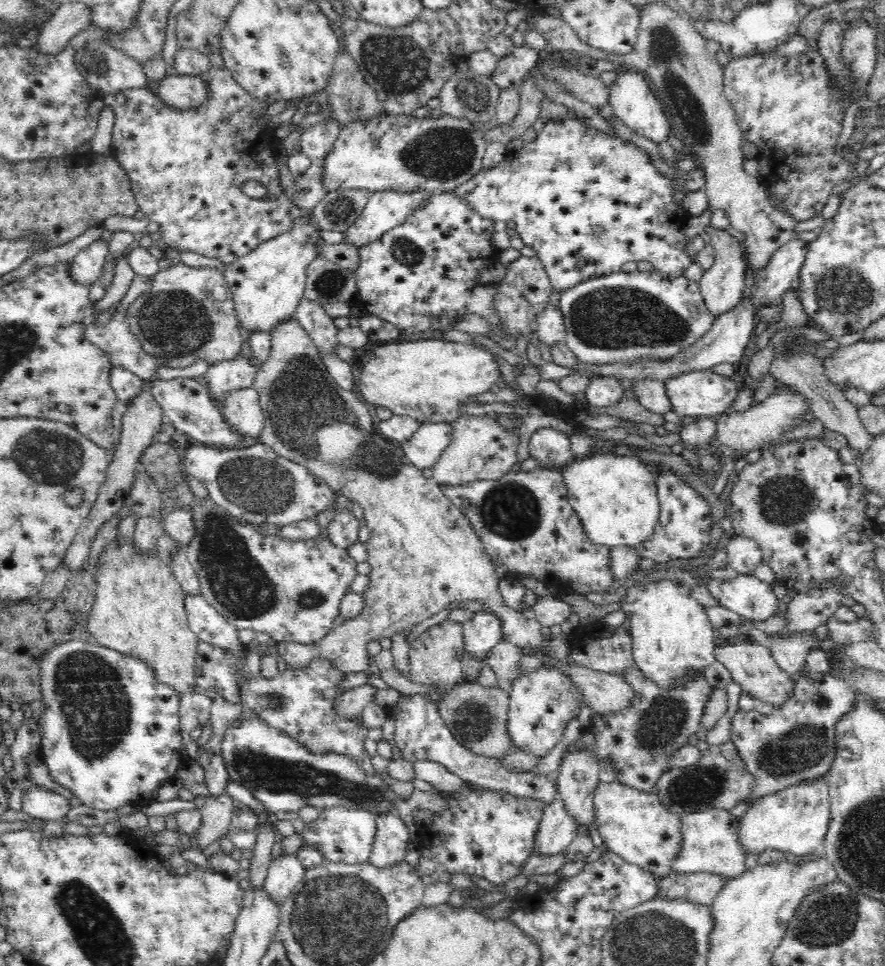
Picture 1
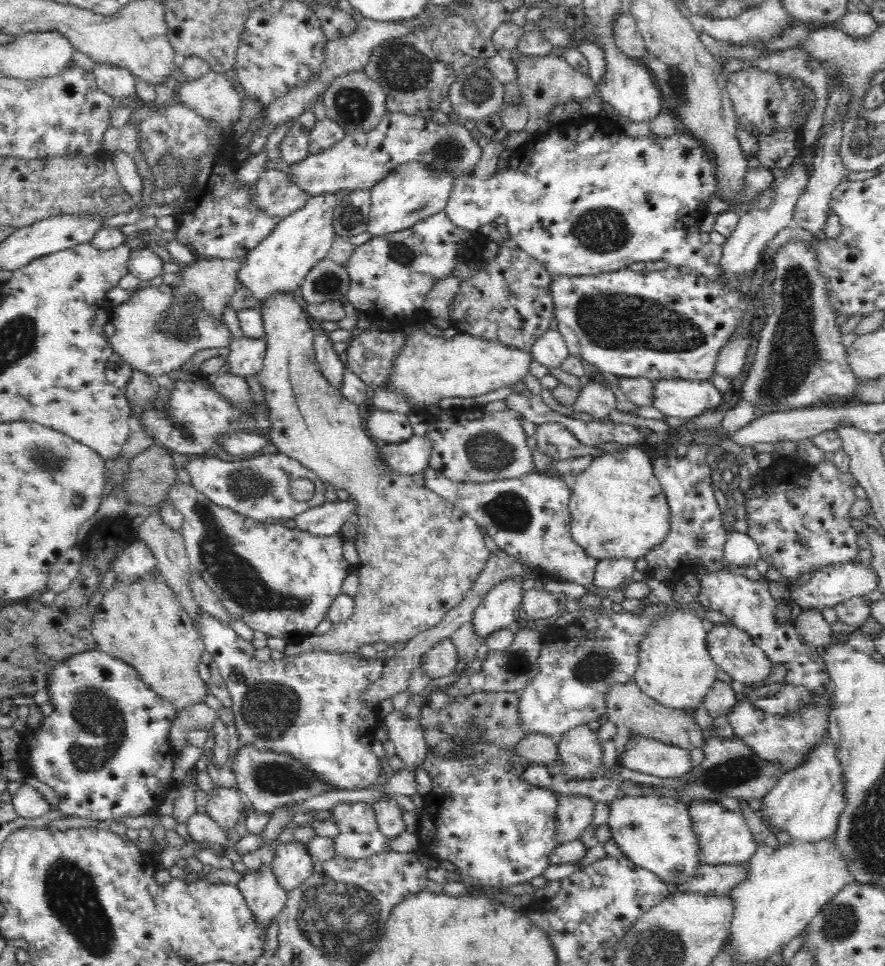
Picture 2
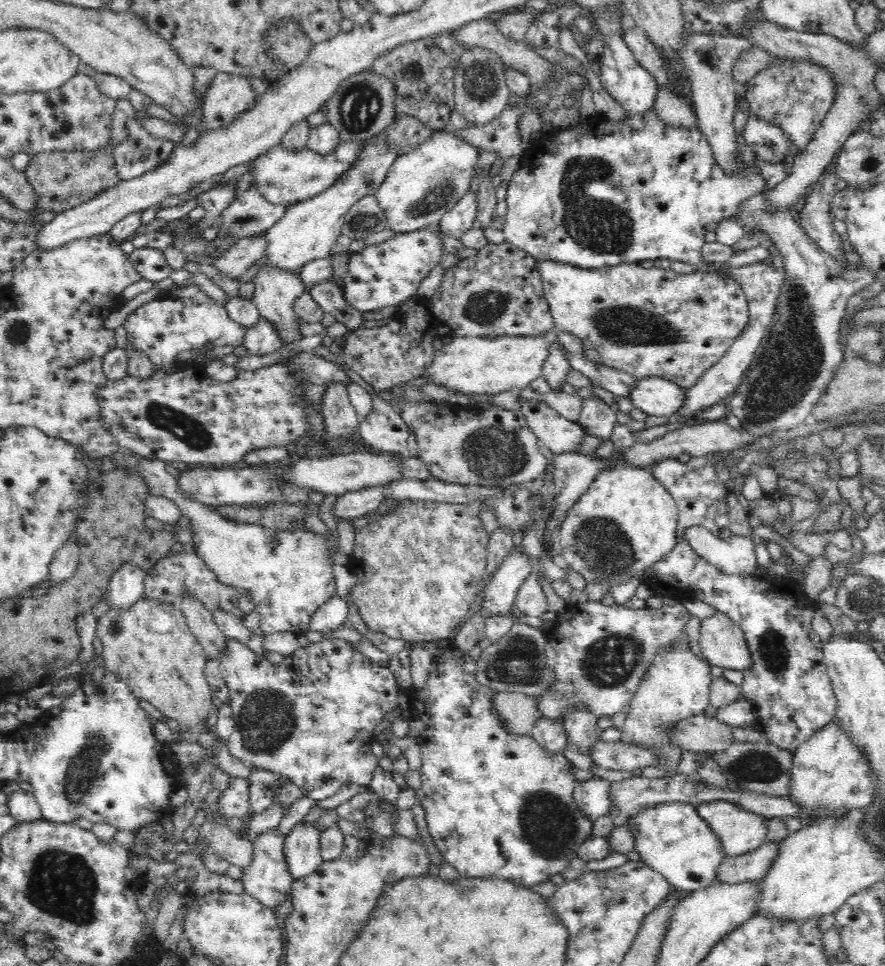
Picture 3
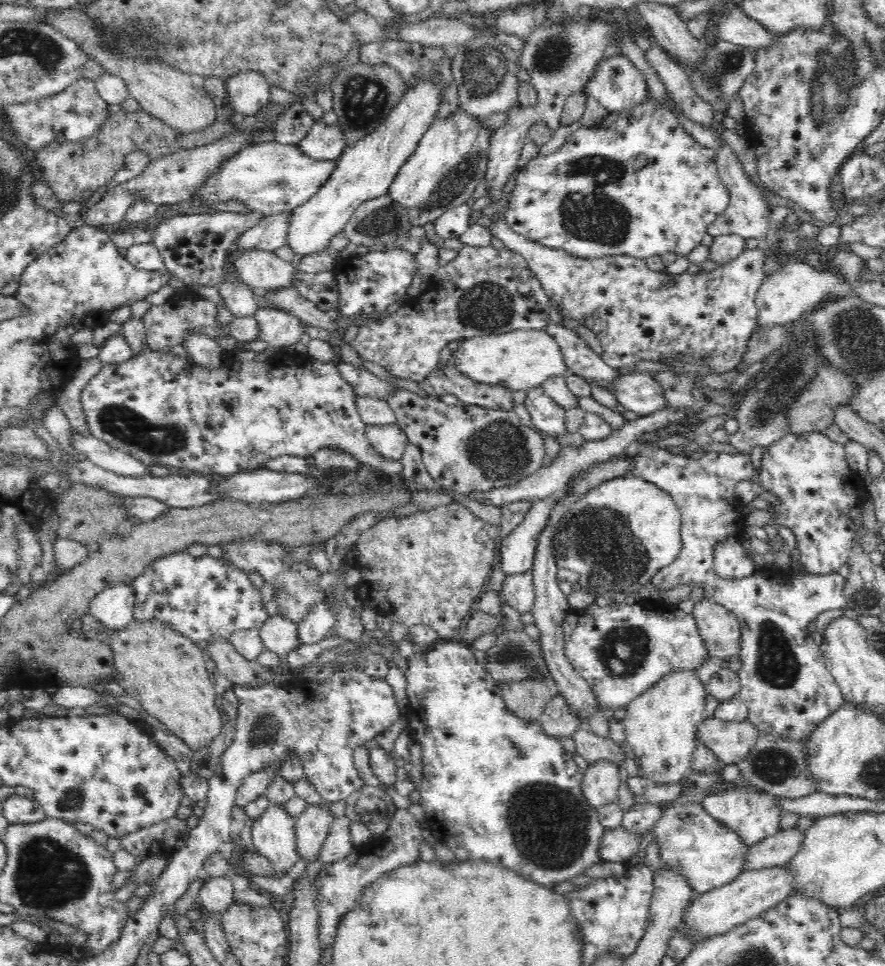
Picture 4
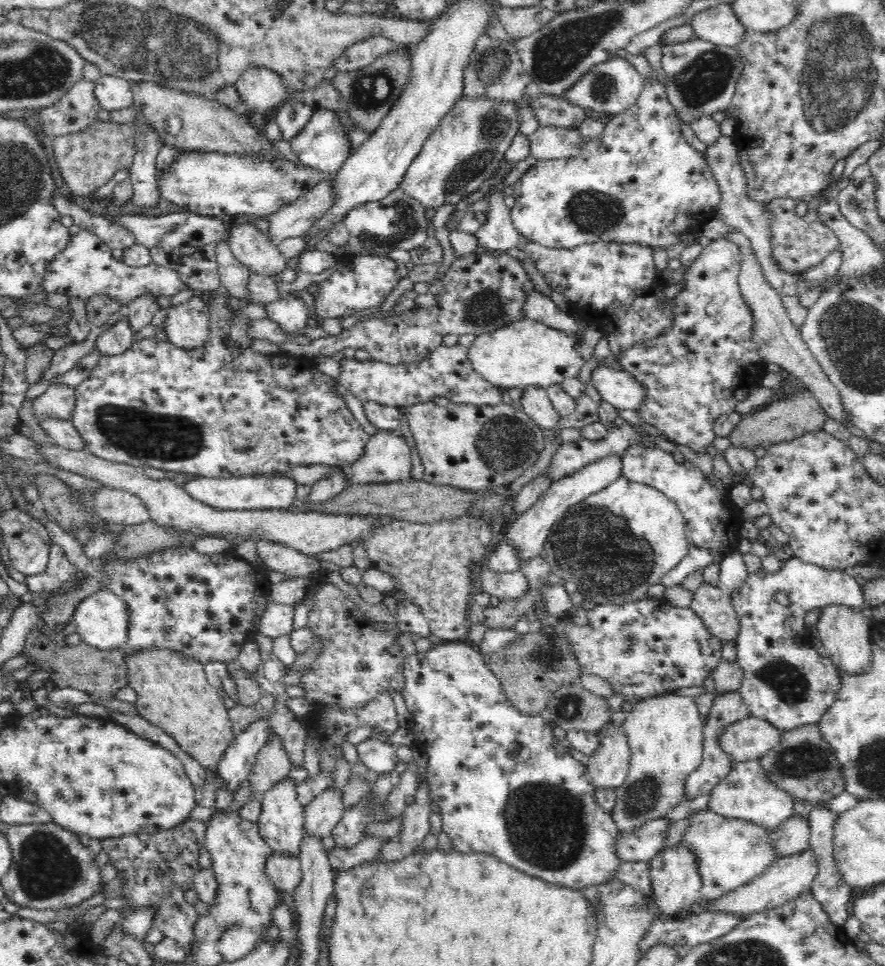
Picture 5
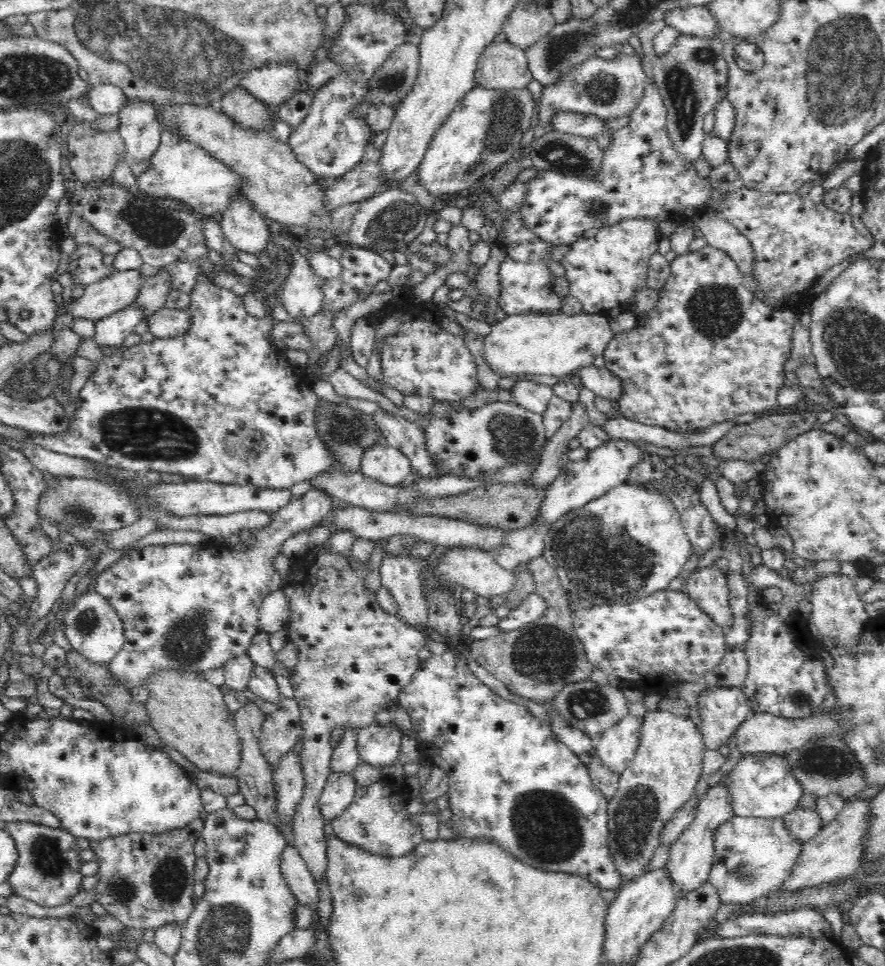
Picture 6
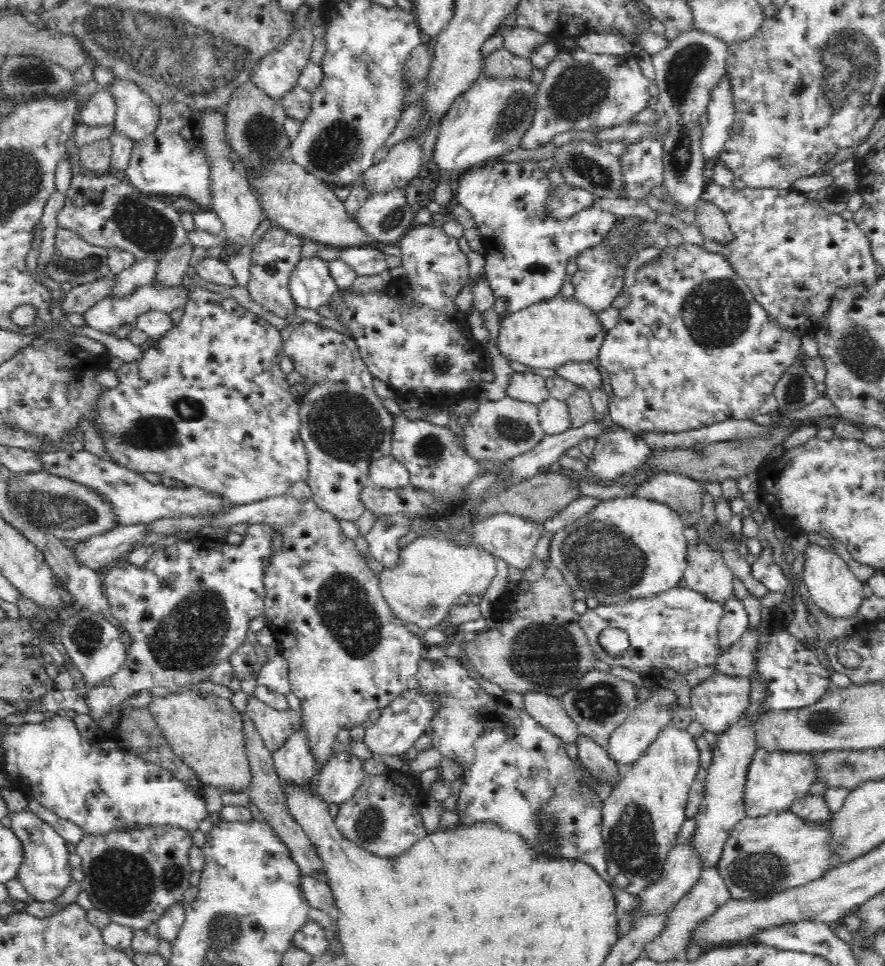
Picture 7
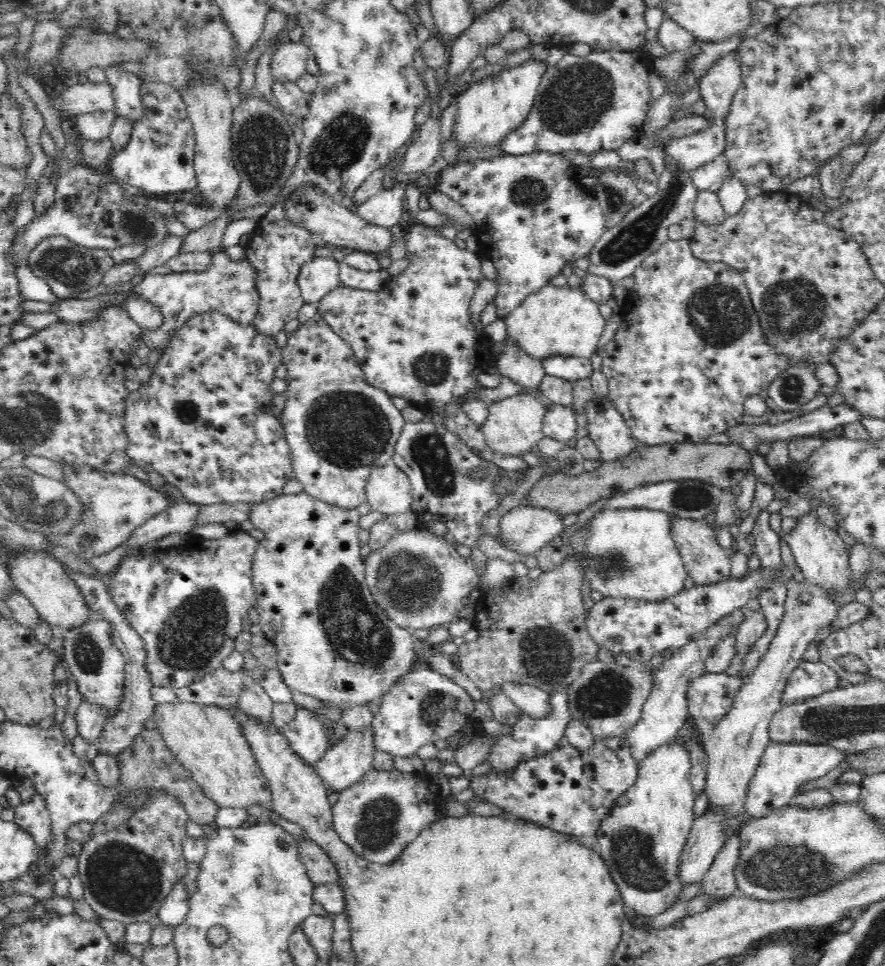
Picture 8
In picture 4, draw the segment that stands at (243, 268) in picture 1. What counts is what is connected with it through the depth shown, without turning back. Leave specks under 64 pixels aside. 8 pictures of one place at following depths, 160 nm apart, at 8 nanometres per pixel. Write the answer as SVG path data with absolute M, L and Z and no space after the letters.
M425 81L405 91L404 97L386 115L386 120L375 132L354 142L354 145L346 146L328 182L308 202L291 211L285 244L294 252L296 259L324 252L334 235L343 232L350 218L364 202L387 194L389 184L401 164L416 150L424 132L434 123L438 106L440 89L434 83Z

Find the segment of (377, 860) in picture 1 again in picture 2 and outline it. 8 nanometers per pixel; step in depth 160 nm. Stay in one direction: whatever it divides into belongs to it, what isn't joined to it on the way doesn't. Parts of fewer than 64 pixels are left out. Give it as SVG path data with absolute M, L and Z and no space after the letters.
M384 797L373 804L373 809L382 837L392 842L407 832L404 818L402 818L402 809L398 806L395 798Z

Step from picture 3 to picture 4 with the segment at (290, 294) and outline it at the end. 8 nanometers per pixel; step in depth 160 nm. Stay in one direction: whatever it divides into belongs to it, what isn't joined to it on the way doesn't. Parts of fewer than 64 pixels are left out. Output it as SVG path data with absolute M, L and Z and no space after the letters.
M250 250L242 252L234 262L241 282L248 287L259 288L265 294L274 294L284 288L295 288L295 263L289 263L274 252Z

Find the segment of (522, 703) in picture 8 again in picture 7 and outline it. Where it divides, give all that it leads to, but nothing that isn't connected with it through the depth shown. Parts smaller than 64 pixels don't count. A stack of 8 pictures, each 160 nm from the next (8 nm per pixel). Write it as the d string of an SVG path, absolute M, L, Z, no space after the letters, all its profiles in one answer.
M528 692L523 695L526 712L532 715L538 728L547 730L557 736L565 744L576 744L578 736L577 724L566 712L560 698L545 693Z

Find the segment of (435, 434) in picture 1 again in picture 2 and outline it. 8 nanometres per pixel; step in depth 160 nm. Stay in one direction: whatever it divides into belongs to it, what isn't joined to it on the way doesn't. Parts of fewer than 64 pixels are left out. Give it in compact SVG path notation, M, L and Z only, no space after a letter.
M428 433L423 436L412 435L408 441L385 444L380 448L380 455L390 463L392 469L400 473L426 472L430 466L434 450L434 441Z

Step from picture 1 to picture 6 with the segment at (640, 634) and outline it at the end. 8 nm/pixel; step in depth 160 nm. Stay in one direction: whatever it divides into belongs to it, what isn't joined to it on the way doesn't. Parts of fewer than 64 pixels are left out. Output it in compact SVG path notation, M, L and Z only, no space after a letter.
M664 704L653 711L648 710L643 716L636 754L619 776L618 792L607 806L611 835L608 844L622 875L622 885L644 874L642 869L659 846L663 824L695 795L704 752L702 733L690 717L668 712Z

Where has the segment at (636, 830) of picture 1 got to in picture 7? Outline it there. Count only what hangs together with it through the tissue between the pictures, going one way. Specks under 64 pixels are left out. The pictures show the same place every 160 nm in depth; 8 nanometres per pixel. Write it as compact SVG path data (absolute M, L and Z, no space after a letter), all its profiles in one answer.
M791 810L780 813L768 813L766 816L759 816L758 818L752 818L745 816L740 822L737 822L730 830L728 839L725 840L723 851L721 852L720 860L717 862L717 869L723 881L728 887L730 896L734 900L762 900L764 897L769 897L777 892L782 892L787 888L794 888L803 884L808 884L812 880L819 879L824 876L824 873L832 870L831 868L831 848L829 848L830 839L830 828L829 822L826 826L821 824L808 824L804 822L801 818L794 816Z

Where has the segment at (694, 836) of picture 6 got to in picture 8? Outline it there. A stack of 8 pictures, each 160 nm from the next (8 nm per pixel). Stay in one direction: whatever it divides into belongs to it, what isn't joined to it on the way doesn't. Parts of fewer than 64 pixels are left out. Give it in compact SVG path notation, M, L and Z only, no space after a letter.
M792 578L788 582L785 616L777 629L776 636L771 638L768 650L760 659L754 672L748 676L745 686L738 692L735 704L730 712L716 724L711 737L701 741L709 760L707 781L704 794L708 800L709 812L721 816L726 830L724 839L738 834L742 818L746 814L744 804L748 796L749 782L760 764L769 738L769 722L780 704L780 696L792 669L802 660L808 646L813 642L818 630L830 626L837 618L840 606L833 604L822 589L807 581L799 583Z

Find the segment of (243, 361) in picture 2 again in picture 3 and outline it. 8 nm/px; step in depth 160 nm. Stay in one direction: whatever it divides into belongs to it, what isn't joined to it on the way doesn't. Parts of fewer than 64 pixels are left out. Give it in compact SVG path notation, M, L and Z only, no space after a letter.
M263 318L256 326L244 331L242 346L249 356L264 356L276 352L283 346L275 328Z

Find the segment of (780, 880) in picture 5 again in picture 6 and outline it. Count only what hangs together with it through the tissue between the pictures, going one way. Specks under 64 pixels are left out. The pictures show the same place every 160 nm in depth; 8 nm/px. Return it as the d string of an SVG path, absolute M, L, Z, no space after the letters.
M855 795L844 801L842 812L834 822L822 826L820 833L812 840L801 846L801 851L793 862L788 876L777 888L777 892L791 892L796 894L804 888L812 888L822 884L832 883L840 878L847 879L859 874L858 866L861 852L863 851L863 839L869 822L869 799Z

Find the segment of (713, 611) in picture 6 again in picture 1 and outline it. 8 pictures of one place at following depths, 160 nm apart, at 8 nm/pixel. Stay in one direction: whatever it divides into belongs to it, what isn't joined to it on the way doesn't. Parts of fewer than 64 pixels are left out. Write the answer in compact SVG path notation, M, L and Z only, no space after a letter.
M745 636L740 638L736 644L728 644L724 641L719 646L716 645L715 658L729 670L733 681L742 687L743 692L774 708L781 707L795 693L797 681L790 673L780 668L771 650L761 644L745 640Z

